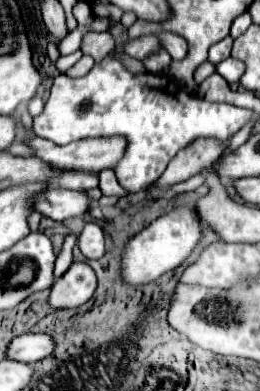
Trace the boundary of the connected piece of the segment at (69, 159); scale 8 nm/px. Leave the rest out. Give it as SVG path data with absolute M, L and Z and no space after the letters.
M31 136L27 144L35 148L37 158L47 160L59 170L85 170L93 174L101 172L103 168L115 168L127 148L127 140L123 136L87 138L67 146L57 146L39 136Z

